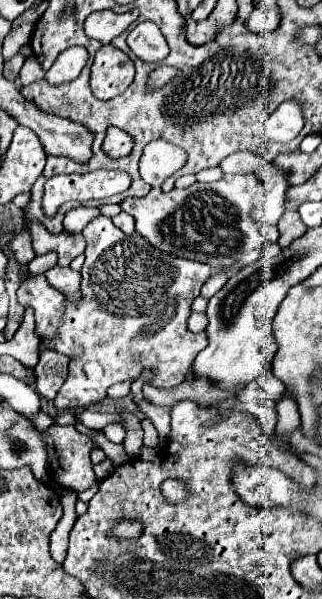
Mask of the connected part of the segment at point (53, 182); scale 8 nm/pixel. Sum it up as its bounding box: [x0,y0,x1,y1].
[41,170,131,218]

